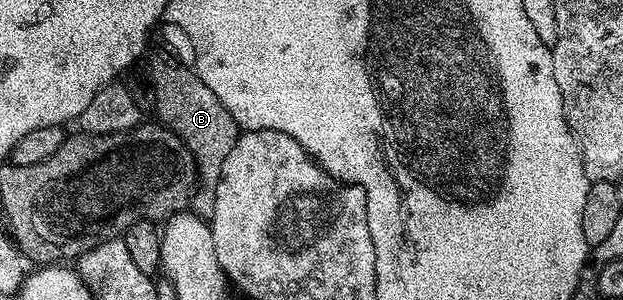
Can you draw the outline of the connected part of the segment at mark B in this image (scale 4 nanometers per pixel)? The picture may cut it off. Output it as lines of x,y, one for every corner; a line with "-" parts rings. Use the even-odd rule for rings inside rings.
153,38
146,51
148,59
148,75
150,86
156,98
155,118
169,127
190,149
196,162
196,173
199,186
192,192
190,207
201,217
210,217
214,213
214,184
220,179
222,165
226,157
230,157
230,149
234,149
236,140
242,131
237,127
234,117
226,113
226,105
206,89
191,66
188,67
176,56
176,51
168,43

